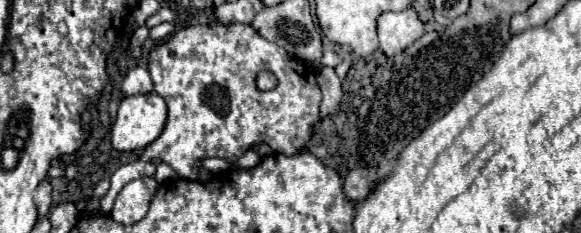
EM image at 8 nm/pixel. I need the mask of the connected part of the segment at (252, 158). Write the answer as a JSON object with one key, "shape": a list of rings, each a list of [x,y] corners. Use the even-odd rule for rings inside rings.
{"shape":[[[250,149],[250,151],[244,153],[244,157],[238,161],[238,167],[240,167],[240,169],[252,169],[252,167],[256,167],[258,163],[260,163],[260,157],[258,157],[256,149]]]}

